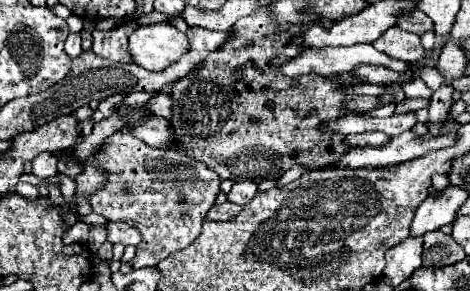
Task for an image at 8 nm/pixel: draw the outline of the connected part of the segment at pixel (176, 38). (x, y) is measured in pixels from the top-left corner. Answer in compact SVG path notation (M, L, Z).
M169 22L137 26L129 36L129 56L147 70L163 70L187 50L187 36Z

